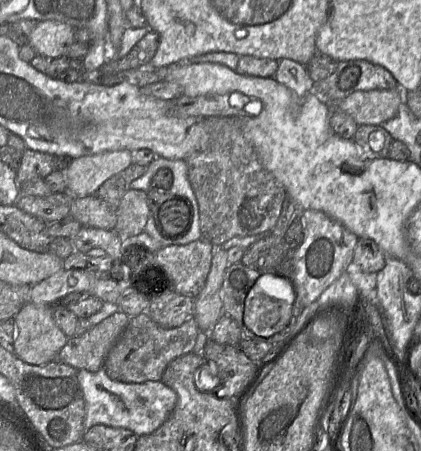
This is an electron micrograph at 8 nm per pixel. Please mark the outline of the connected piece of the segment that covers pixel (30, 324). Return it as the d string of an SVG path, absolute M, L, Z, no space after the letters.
M26 303L14 317L16 338L13 353L31 365L44 365L57 359L68 337L56 325L52 305Z

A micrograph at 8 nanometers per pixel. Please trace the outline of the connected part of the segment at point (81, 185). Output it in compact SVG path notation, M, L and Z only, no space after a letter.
M129 150L109 151L73 159L64 169L66 192L74 198L94 195L106 180L131 164L132 152Z

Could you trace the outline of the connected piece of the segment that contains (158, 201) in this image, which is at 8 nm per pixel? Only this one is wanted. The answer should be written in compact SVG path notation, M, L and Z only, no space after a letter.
M169 190L147 191L150 214L160 234L168 239L177 239L188 233L194 212L187 198L175 197Z

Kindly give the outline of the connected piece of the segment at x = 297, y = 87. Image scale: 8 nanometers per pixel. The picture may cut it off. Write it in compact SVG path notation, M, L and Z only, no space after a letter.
M291 59L279 60L274 78L289 88L298 98L314 92L315 83L309 76L306 65Z

